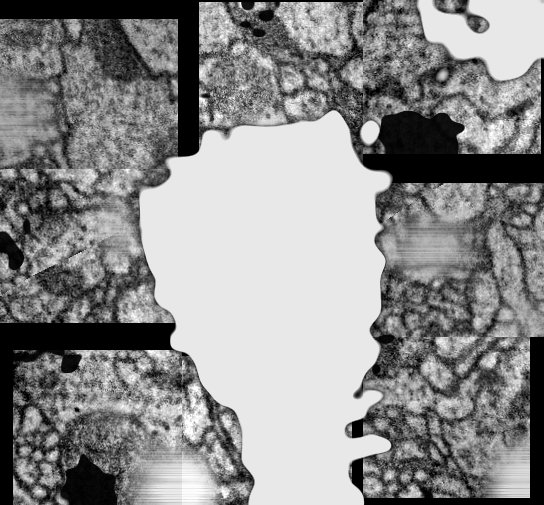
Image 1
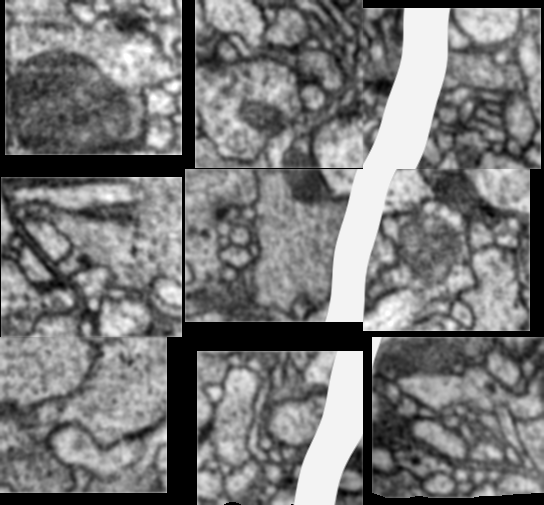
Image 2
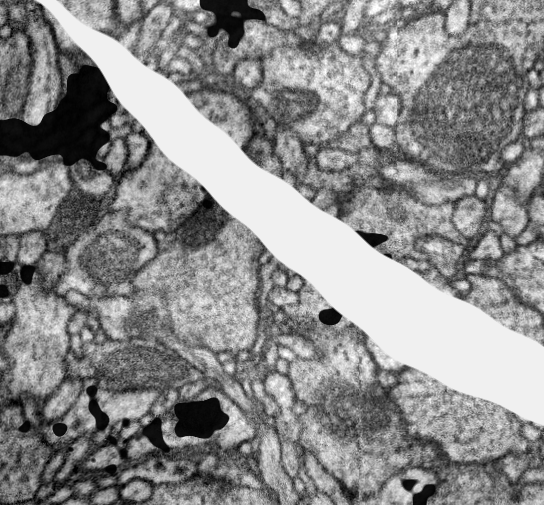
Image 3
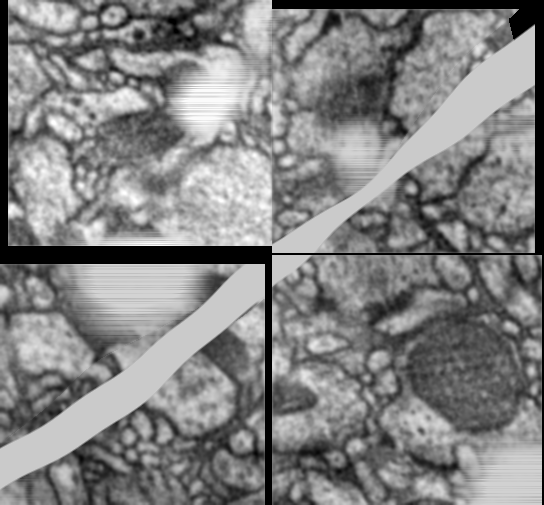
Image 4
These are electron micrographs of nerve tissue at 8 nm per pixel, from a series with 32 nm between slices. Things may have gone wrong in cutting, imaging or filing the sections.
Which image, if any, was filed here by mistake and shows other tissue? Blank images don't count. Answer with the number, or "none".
none

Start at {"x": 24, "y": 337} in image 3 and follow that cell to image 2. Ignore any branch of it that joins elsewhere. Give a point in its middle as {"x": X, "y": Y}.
{"x": 497, "y": 312}

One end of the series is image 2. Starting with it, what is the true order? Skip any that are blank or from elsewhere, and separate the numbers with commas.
2, 1, 4, 3

